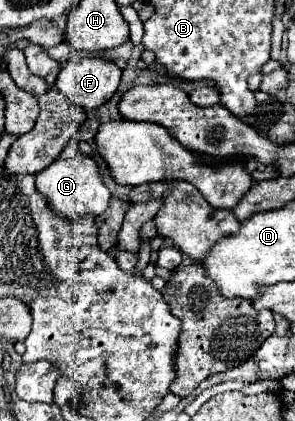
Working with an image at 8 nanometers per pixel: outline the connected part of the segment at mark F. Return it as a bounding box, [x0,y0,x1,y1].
[56,57,122,109]

